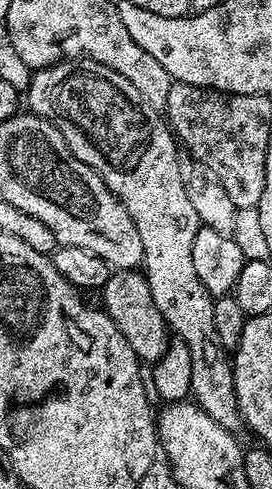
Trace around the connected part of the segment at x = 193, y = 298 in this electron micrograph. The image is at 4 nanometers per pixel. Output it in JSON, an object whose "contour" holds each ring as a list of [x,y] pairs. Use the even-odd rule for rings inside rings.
{"contour":[[[78,57],[52,67],[43,67],[32,72],[32,79],[27,90],[27,107],[30,112],[47,121],[54,123],[63,133],[63,141],[83,161],[83,165],[91,165],[95,173],[111,189],[111,193],[120,199],[128,211],[128,215],[135,221],[140,241],[144,249],[143,267],[147,284],[151,289],[152,300],[162,314],[168,330],[176,338],[187,345],[187,353],[191,353],[191,389],[192,402],[203,409],[223,429],[234,433],[243,427],[239,401],[235,397],[235,379],[233,364],[227,349],[215,334],[214,296],[203,289],[203,281],[196,276],[195,263],[192,260],[192,246],[195,234],[202,227],[195,205],[191,204],[189,190],[185,176],[179,163],[179,145],[176,136],[170,130],[165,117],[152,103],[146,101],[127,77],[115,73],[102,63],[93,59]]]}

